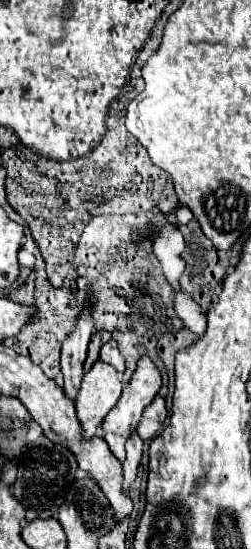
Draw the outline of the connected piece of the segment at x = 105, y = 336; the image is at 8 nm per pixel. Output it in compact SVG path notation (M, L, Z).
M96 331L96 333L92 335L90 345L88 345L88 357L86 357L86 361L84 361L84 371L88 371L88 369L92 367L92 363L98 361L98 351L100 351L100 347L102 347L106 341L110 341L110 339L112 339L112 335L110 335L108 331Z

